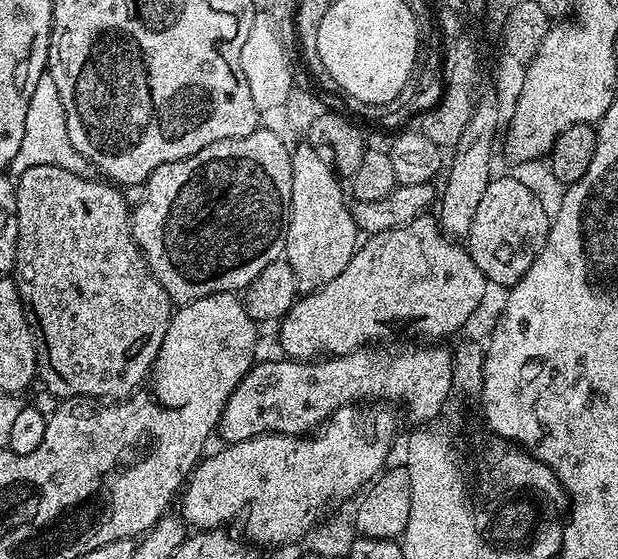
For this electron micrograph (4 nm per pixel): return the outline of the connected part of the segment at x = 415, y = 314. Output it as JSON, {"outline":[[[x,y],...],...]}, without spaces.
{"outline":[[[423,214],[399,228],[375,232],[367,240],[370,241],[359,247],[342,273],[324,287],[295,300],[282,317],[282,348],[287,357],[306,362],[321,357],[323,353],[327,357],[346,356],[365,349],[371,343],[369,340],[381,334],[381,324],[390,324],[393,320],[427,320],[435,324],[436,335],[446,336],[464,327],[470,315],[481,306],[488,289],[486,275],[480,266],[476,266],[469,251],[458,245],[461,243],[444,238],[439,221],[433,215]]]}

